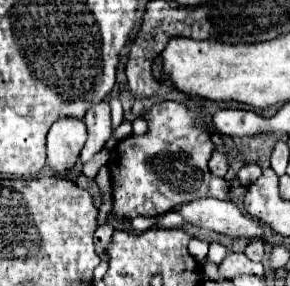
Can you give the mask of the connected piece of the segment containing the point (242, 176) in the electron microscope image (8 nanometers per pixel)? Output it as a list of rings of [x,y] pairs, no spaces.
[[[244,165],[244,167],[236,173],[236,177],[238,177],[238,181],[240,181],[244,187],[248,187],[250,183],[254,183],[254,181],[260,177],[260,173],[262,173],[262,169],[260,169],[258,165]]]

